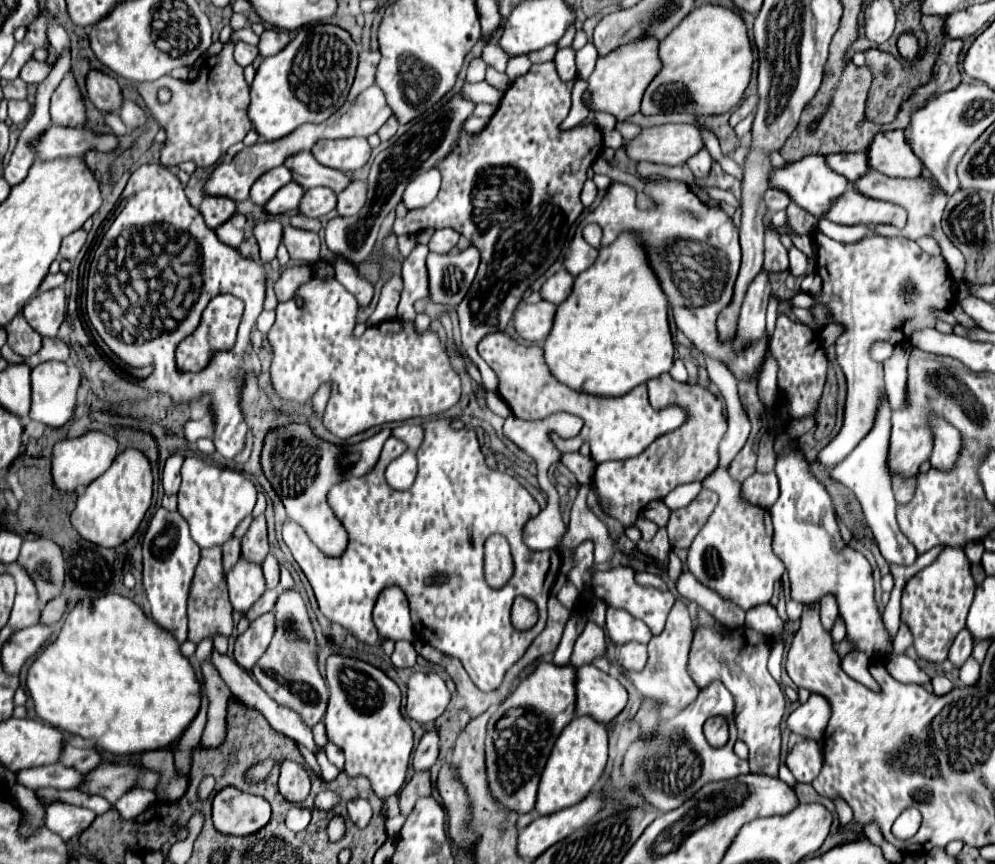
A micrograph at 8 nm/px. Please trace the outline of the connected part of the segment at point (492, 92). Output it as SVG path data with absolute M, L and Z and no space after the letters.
M481 81L481 83L465 83L463 85L463 91L467 95L467 99L471 99L473 103L489 103L489 105L497 105L503 97L503 91L495 89L493 85L489 85L487 81Z

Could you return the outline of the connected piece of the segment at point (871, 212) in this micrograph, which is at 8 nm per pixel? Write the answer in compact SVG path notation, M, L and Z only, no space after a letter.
M849 187L837 203L833 203L833 211L829 211L827 219L839 225L893 225L893 227L903 227L905 225L905 209L889 203L889 201L879 201L871 199L863 193L859 193L855 187Z

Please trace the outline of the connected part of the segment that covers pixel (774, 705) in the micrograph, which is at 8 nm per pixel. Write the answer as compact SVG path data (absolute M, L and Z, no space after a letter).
M739 627L735 631L727 631L723 635L715 635L709 629L697 629L693 647L689 653L689 673L699 689L707 687L709 681L719 679L735 697L735 725L739 739L749 747L749 767L753 773L769 773L777 775L779 767L779 723L785 711L785 693L781 685L767 671L769 657L769 641L767 637Z

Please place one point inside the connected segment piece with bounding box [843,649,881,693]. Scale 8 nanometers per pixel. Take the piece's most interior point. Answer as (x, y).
(855, 663)

